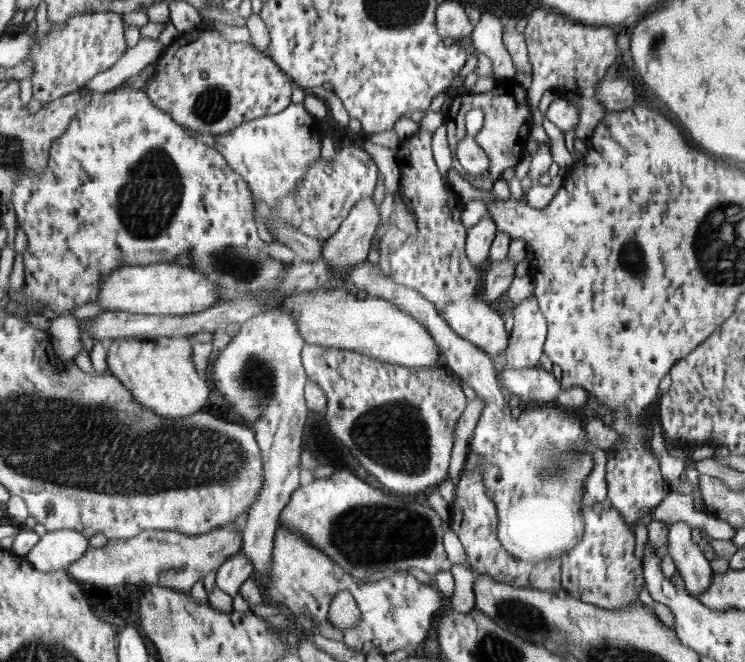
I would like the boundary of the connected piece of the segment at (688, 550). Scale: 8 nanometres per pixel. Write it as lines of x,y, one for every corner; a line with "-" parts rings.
684,522
668,526
668,554
674,560
674,568
685,582
685,591
690,598
698,598
708,590
713,570
710,561
704,557
700,544
692,541
691,527

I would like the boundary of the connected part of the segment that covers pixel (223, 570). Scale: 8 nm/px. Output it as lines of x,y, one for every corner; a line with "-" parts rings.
238,553
226,558
225,564
219,566
215,586
234,598
254,573
255,568
251,560
246,555

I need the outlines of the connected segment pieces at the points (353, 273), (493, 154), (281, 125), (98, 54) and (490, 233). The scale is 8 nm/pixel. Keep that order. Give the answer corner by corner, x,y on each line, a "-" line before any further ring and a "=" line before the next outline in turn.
368,261
360,262
347,270
343,276
344,288
366,290
372,297
383,298
394,303
400,310
414,317
426,326
437,343
440,353
444,357
443,365
451,372
462,378
465,385
470,386
477,397
485,402
471,441
468,454
478,456
478,466
482,468
482,480
486,487
486,494
493,499
497,506
499,528
497,538
501,545
515,558
523,561
543,561
550,558
560,558
582,539
585,522
582,515
582,505
586,503
586,480
594,468
594,455
586,448
586,421
577,412
564,409
553,402
546,404
521,406
521,415
514,419
511,411
506,412
504,394
500,391
496,381
492,358
465,338
458,336
436,310
435,304
426,300
417,290
398,284
392,277
386,276
376,264
=
497,79
492,91
474,94
460,94
453,99
447,118
456,124
456,140
462,140
466,136
465,116
468,110
481,108
484,113
484,126
476,134
475,142
486,152
490,166
480,175
466,174
458,162
454,162
454,170
465,176
474,189
492,190
498,180
501,180
502,172
506,168
516,166
522,160
523,152
529,141
529,132
532,126
531,110
527,104
526,90
515,79
=
302,103
287,106
279,114
270,114
266,117
256,118
254,121
237,126
236,129
223,135
215,135
213,147
226,159
238,174
248,183
253,198
259,198
270,208
275,208
279,200
283,200
289,192
299,190
299,182
307,176
310,164
317,162
320,157
320,146
326,129
321,120
305,109
=
113,12
74,14
63,27
52,28
48,34
40,35
36,46
32,46
30,54
24,58
32,62
33,66
31,77
33,98
44,104
65,97
75,90
85,90
85,84
89,80
112,68
120,56
124,56
126,46
128,45
124,42
124,18
120,18
120,14
=
488,213
470,228
466,239
466,254
469,254
470,263
479,268
485,268
490,263
489,248
498,231
497,223

